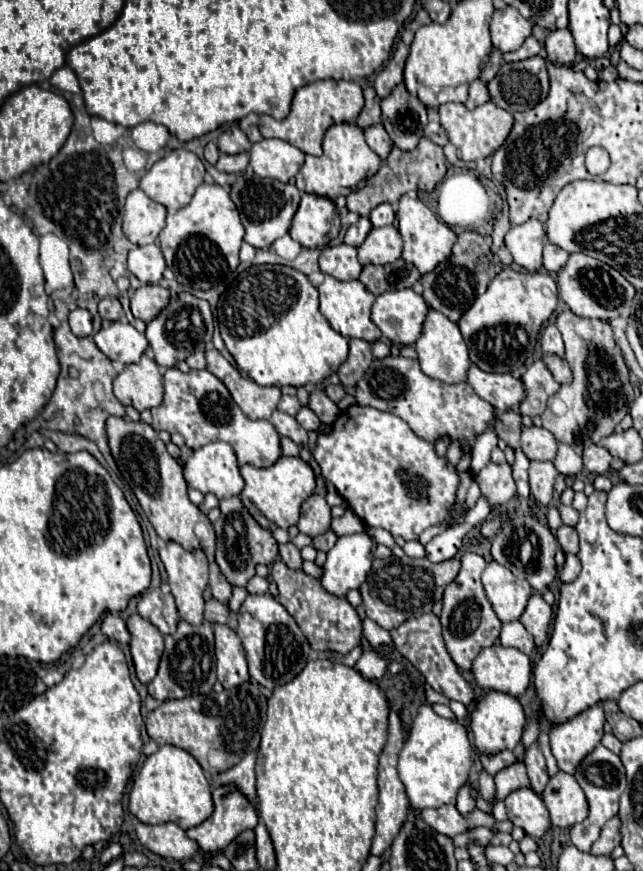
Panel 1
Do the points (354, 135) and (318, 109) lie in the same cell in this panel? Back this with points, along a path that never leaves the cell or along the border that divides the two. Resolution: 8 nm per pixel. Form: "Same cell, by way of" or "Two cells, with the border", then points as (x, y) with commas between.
Two cells, with the border (305, 155), (321, 156), (321, 153), (323, 153), (322, 140), (330, 126), (341, 124), (342, 122), (355, 123)

